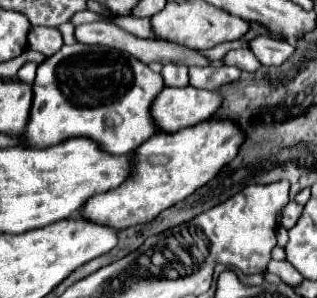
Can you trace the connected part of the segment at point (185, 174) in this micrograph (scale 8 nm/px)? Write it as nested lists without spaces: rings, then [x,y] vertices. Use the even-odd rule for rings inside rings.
[[[206,119],[176,133],[156,133],[134,151],[132,173],[128,179],[116,189],[90,197],[78,215],[86,221],[106,225],[116,231],[152,221],[160,211],[206,185],[228,163],[228,159],[234,159],[240,143],[242,131],[234,127],[234,123],[220,119]]]

